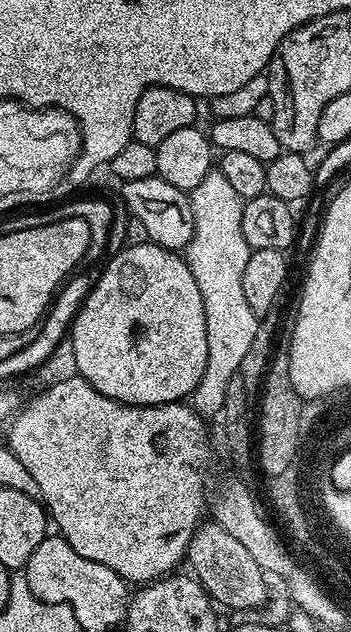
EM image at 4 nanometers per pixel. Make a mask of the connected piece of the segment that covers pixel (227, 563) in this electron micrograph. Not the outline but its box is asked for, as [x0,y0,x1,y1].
[185,523,268,611]

